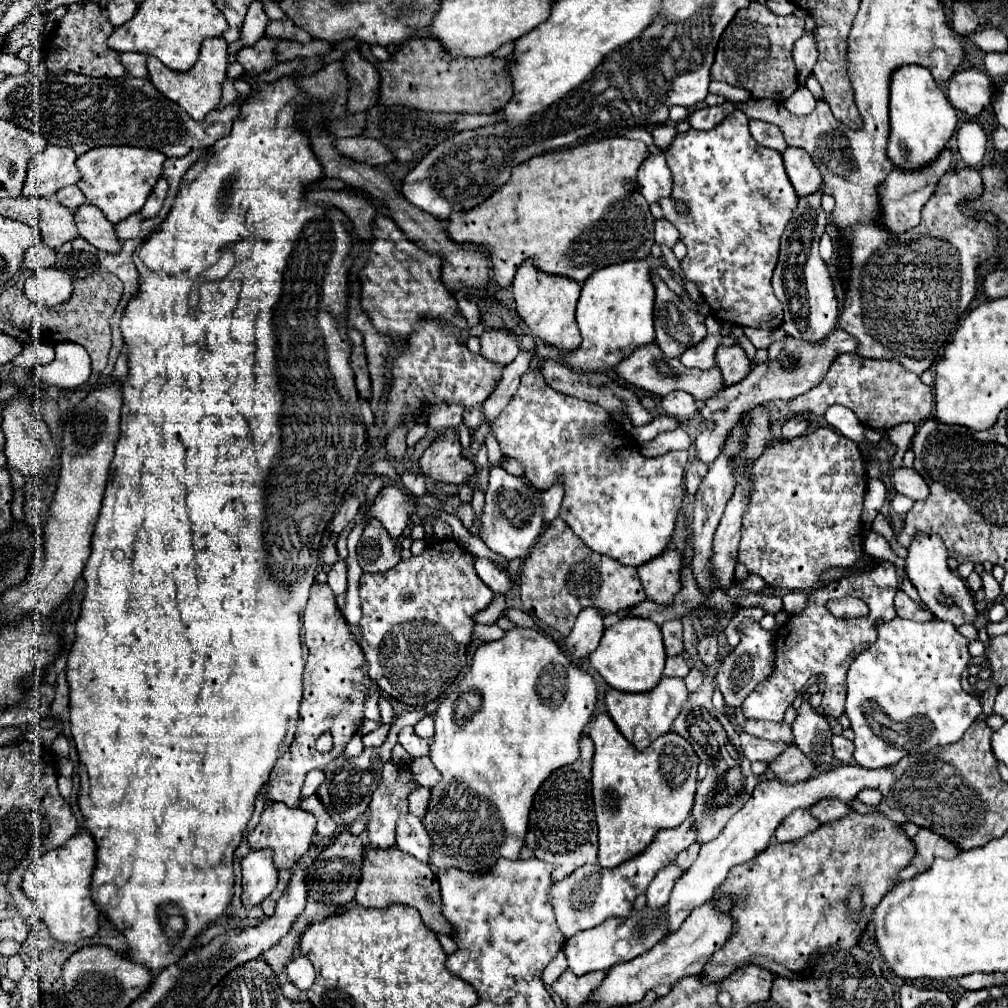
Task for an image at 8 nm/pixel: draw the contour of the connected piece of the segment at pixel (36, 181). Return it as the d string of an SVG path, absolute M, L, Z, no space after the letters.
M46 146L42 154L36 154L28 164L22 194L32 198L48 198L60 188L76 184L80 172L76 168L76 154L72 148Z

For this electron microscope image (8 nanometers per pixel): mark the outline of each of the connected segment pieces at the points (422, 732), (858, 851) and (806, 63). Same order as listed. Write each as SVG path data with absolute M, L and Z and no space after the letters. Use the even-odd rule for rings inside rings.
M424 716L424 718L414 726L414 732L416 732L420 738L432 738L432 732L434 732L434 720L432 720L432 716Z
M850 810L848 816L822 824L816 832L796 840L796 842L774 842L756 858L732 866L724 884L714 892L710 902L718 902L724 896L732 898L730 918L732 918L732 932L724 948L712 954L708 960L702 980L704 984L720 982L740 966L756 964L770 970L776 976L788 976L788 970L794 974L804 974L810 964L826 954L836 950L848 950L856 946L866 932L868 916L880 904L880 900L894 888L898 872L910 864L914 856L914 848L910 838L904 834L902 826L888 820L884 814L858 814ZM858 888L862 896L862 918L854 920L848 916L848 892Z
M804 34L794 44L794 50L792 50L792 60L794 60L800 84L804 84L806 78L812 74L816 58L818 58L818 52L816 52L816 44L812 42L812 34Z

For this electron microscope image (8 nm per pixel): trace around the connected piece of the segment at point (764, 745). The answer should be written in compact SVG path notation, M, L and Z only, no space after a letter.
M746 732L740 734L740 740L742 740L742 754L750 762L764 762L764 764L770 764L772 760L776 760L790 746L786 742L770 742L762 738L752 738Z

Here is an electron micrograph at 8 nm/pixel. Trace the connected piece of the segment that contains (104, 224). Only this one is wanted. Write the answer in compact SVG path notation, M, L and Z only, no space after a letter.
M84 204L84 208L76 210L74 218L80 236L88 240L92 246L110 254L118 254L122 250L122 244L114 232L114 224L106 220L100 208L92 204Z

